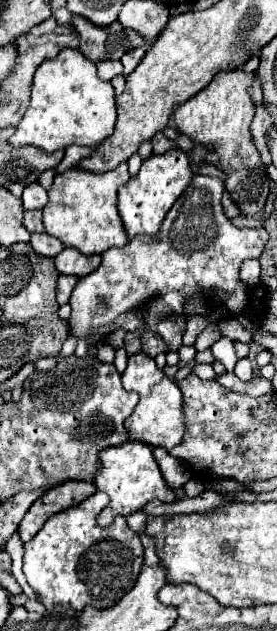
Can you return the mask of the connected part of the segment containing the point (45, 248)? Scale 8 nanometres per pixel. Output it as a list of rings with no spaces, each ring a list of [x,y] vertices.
[[[35,233],[29,243],[35,249],[35,253],[39,253],[43,257],[55,257],[57,253],[61,253],[65,249],[65,245],[59,239],[55,239],[47,233]]]

